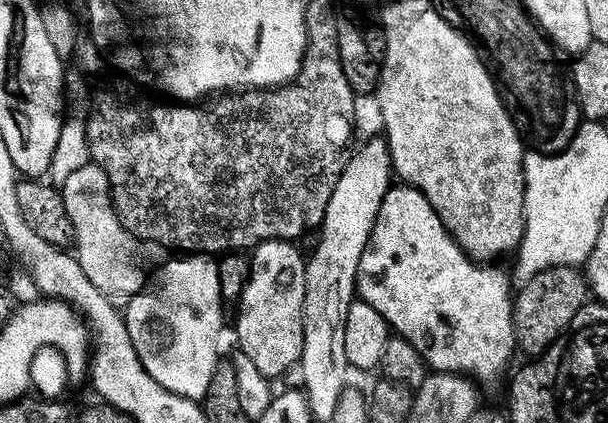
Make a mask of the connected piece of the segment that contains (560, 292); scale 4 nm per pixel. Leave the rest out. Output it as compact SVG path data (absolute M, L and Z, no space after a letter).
M553 267L549 269L544 269L541 273L535 274L535 277L532 277L531 281L527 283L527 285L523 285L522 287L516 288L515 298L513 301L513 337L518 348L521 347L523 350L529 354L529 357L540 357L544 351L551 346L552 343L560 337L565 331L565 326L569 324L571 321L571 317L575 317L575 313L579 313L579 309L585 306L587 302L587 280L577 267Z

